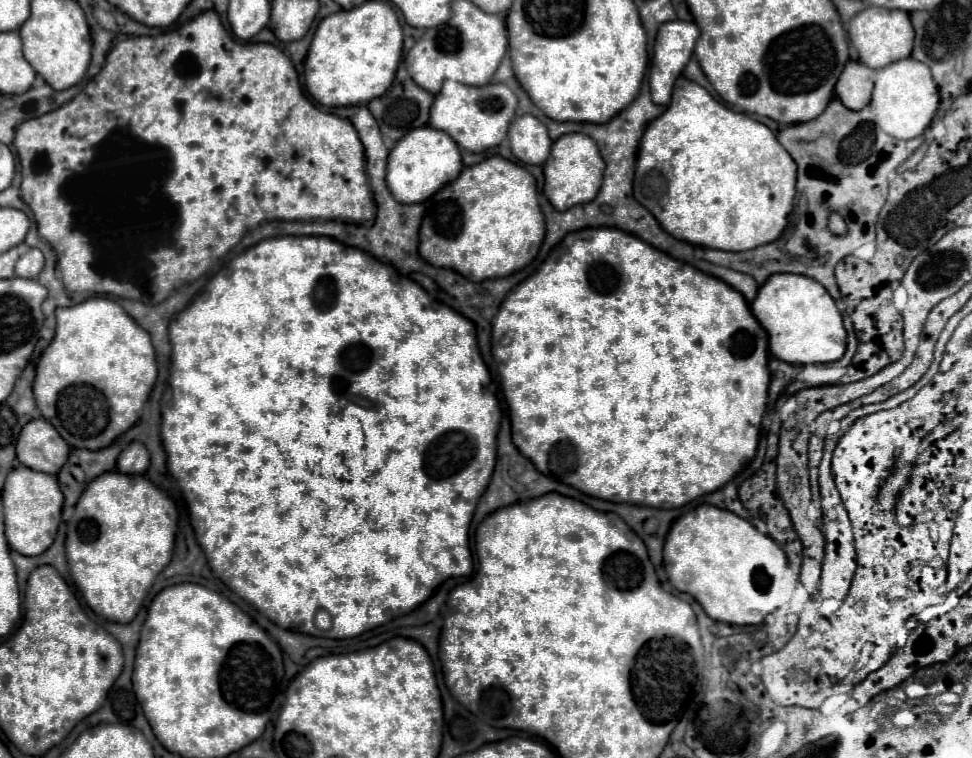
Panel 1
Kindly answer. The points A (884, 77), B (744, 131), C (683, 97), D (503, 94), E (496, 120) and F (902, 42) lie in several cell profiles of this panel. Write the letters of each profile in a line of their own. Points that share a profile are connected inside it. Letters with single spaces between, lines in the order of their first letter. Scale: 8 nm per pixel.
A
B C
D E
F

